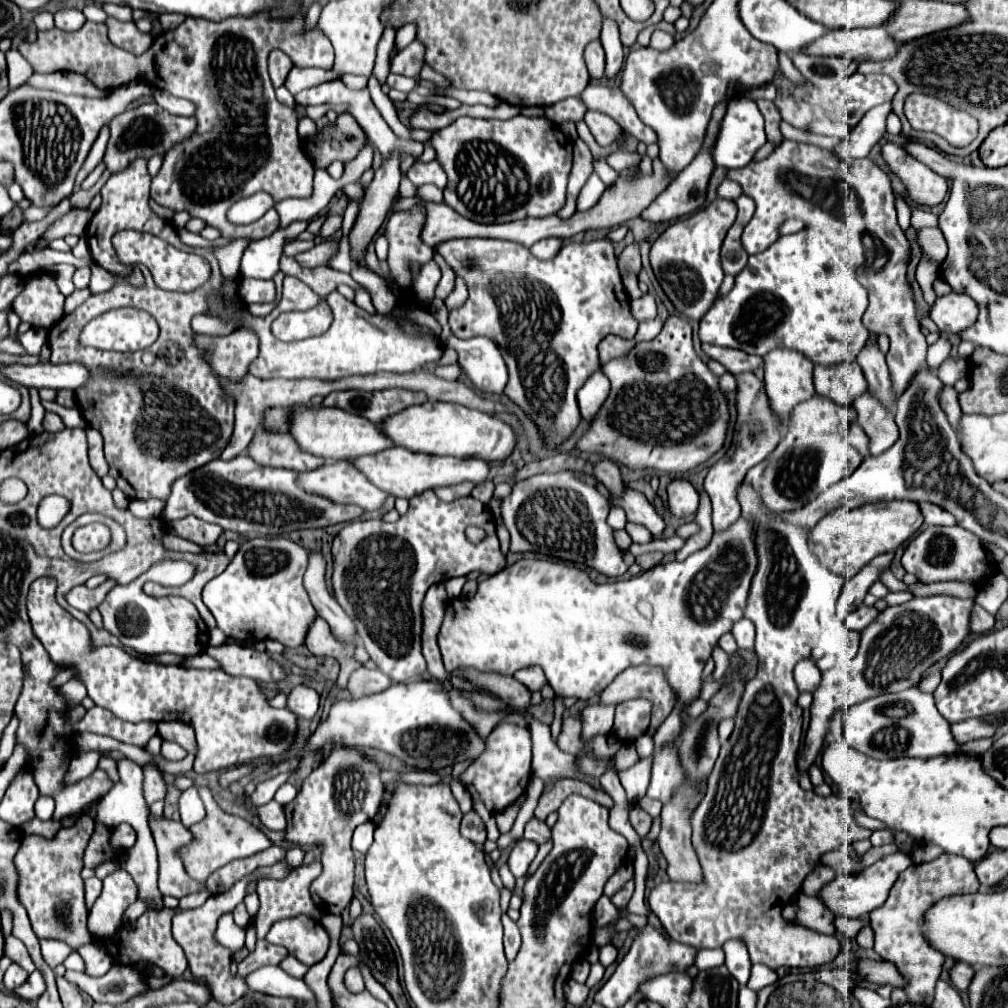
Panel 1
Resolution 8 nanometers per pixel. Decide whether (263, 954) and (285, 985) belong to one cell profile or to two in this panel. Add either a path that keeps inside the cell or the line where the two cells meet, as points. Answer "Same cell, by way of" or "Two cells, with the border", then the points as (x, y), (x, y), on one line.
Two cells, with the border (244, 977), (248, 973), (255, 972), (255, 970), (258, 970), (263, 966), (279, 965)

